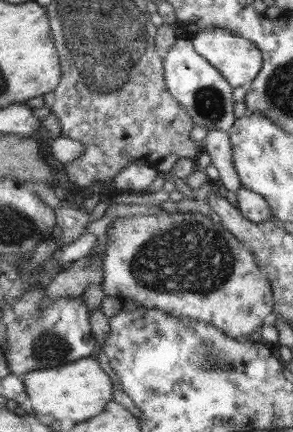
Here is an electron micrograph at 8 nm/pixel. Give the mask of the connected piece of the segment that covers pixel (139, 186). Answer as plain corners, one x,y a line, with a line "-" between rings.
144,161
122,168
110,182
117,193
125,191
139,194
147,191
149,184
155,180
157,173
154,165
147,165

